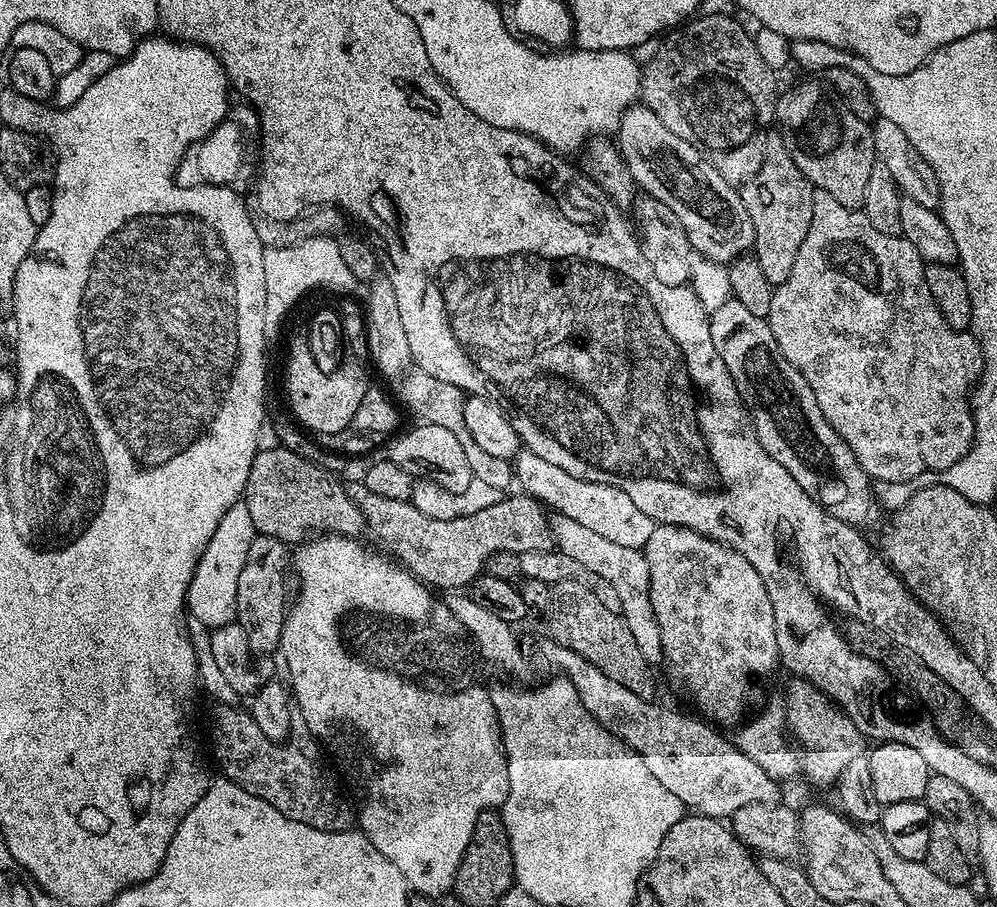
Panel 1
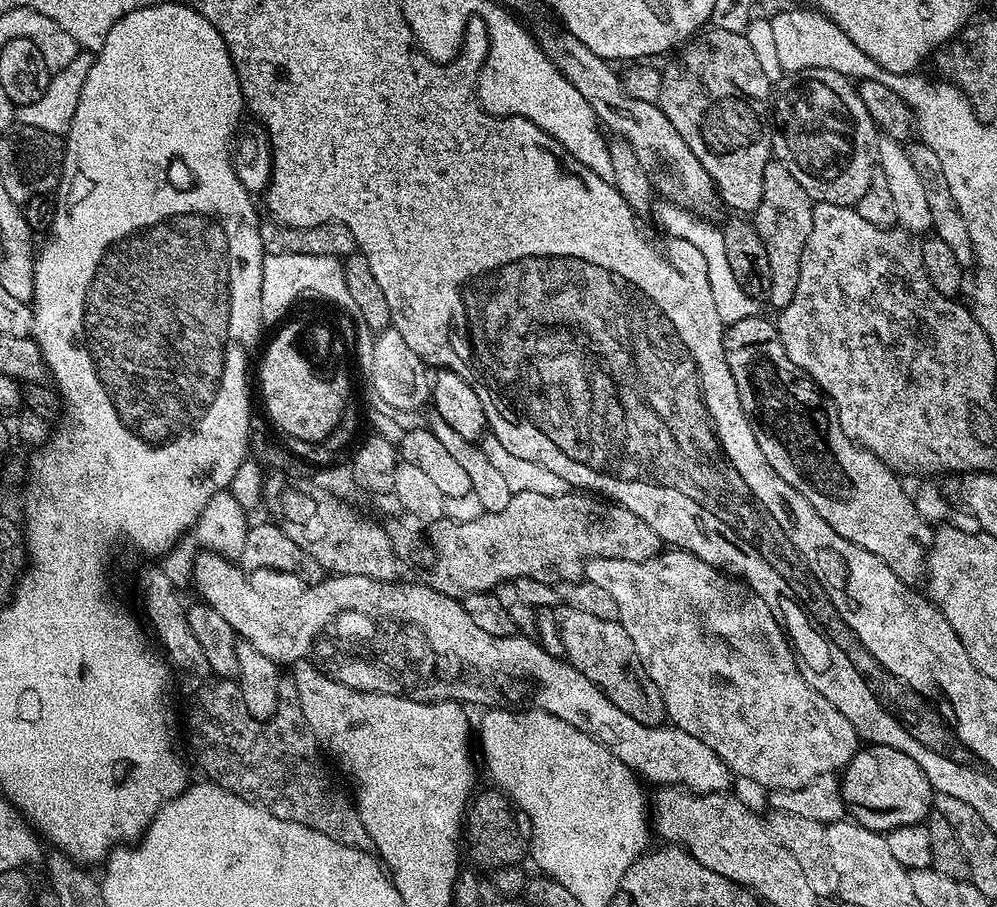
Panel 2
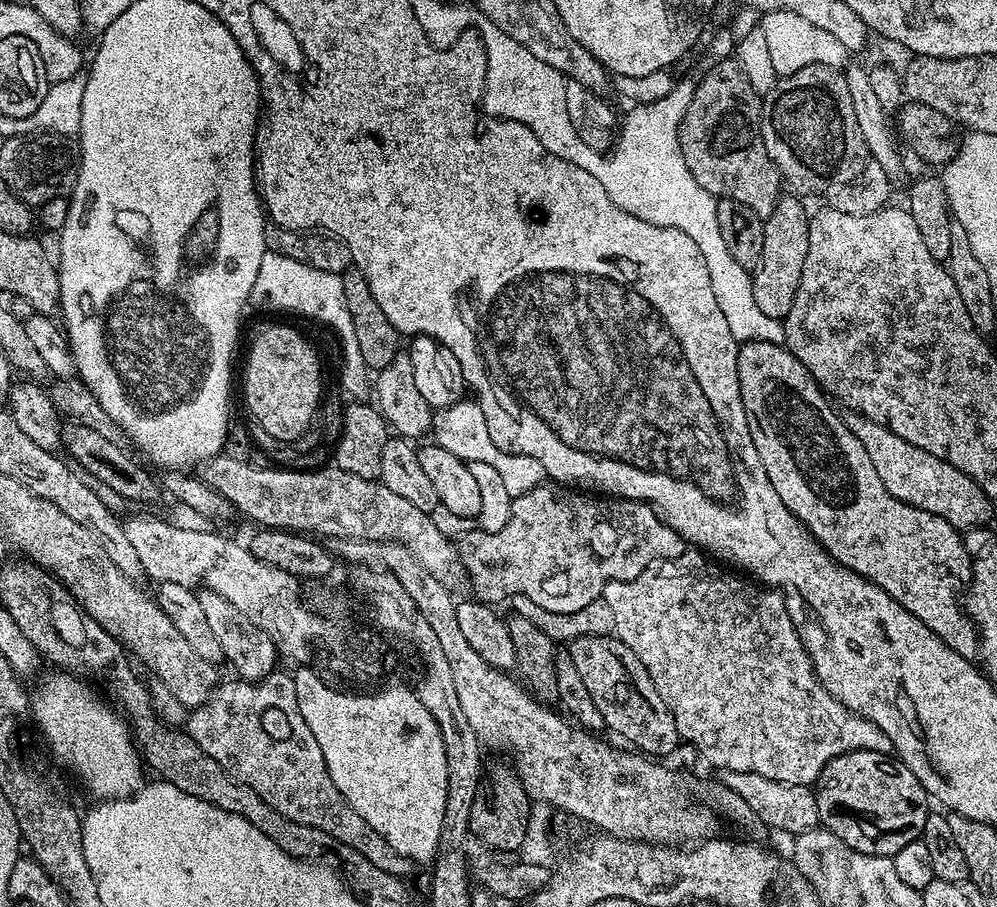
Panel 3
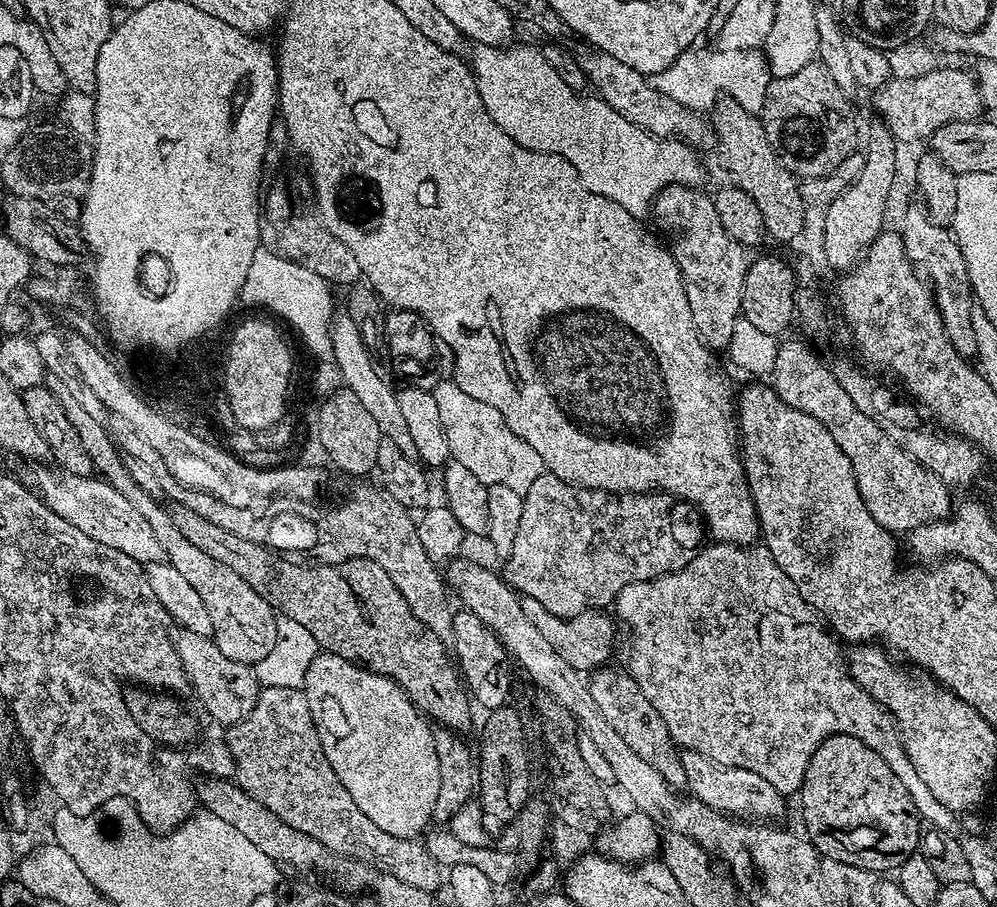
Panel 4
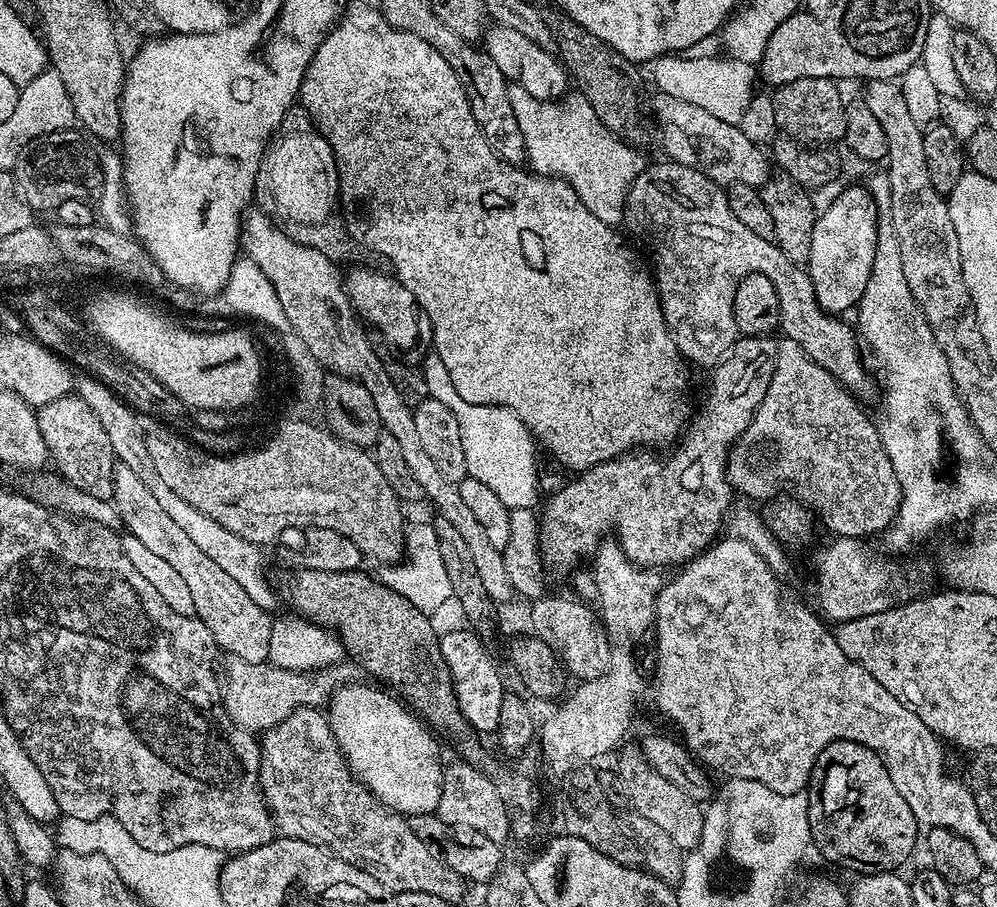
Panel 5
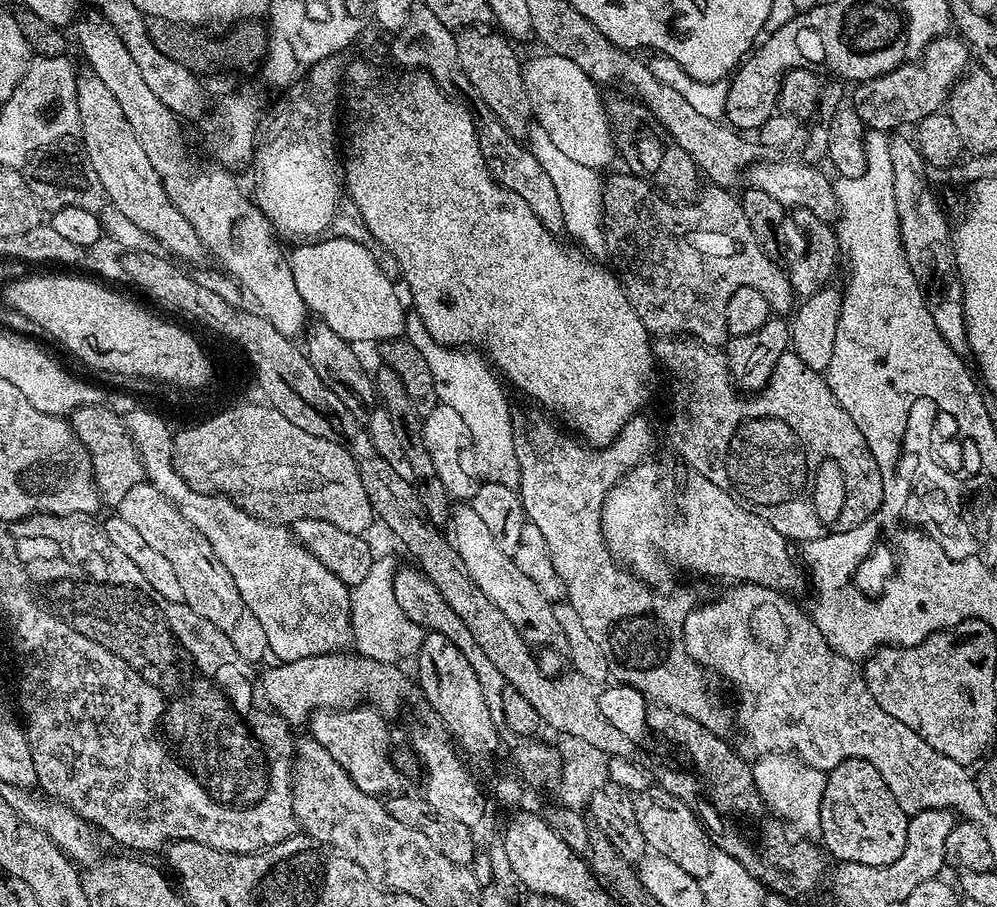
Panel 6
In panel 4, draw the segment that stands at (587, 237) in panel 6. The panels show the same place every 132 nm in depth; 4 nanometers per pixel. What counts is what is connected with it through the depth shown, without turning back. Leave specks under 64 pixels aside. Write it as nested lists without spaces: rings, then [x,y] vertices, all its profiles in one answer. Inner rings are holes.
[[[477,44],[472,48],[470,67],[476,77],[476,89],[482,98],[482,106],[494,118],[494,122],[518,146],[526,146],[530,150],[558,154],[578,170],[580,181],[585,188],[594,194],[602,194],[602,198],[610,198],[610,202],[618,202],[622,210],[637,218],[649,215],[652,201],[662,189],[670,184],[699,185],[702,160],[695,156],[693,149],[680,138],[661,138],[643,132],[638,126],[626,122],[618,110],[606,106],[606,102],[593,98],[588,94],[581,94],[562,82],[554,66],[543,57],[539,47],[531,48],[528,44],[513,46],[486,46]]]

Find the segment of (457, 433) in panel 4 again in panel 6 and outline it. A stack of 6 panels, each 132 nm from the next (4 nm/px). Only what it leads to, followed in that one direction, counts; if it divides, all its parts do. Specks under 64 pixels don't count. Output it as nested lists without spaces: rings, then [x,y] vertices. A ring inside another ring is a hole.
[[[415,314],[407,317],[406,339],[418,354],[422,354],[422,358],[426,358],[426,366],[434,378],[437,401],[446,406],[454,406],[454,411],[460,415],[462,422],[466,422],[470,452],[471,455],[476,455],[475,471],[479,479],[489,484],[519,489],[520,471],[518,454],[514,454],[512,429],[514,412],[513,409],[508,409],[508,400],[500,389],[501,381],[497,373],[489,367],[479,351],[440,344]]]

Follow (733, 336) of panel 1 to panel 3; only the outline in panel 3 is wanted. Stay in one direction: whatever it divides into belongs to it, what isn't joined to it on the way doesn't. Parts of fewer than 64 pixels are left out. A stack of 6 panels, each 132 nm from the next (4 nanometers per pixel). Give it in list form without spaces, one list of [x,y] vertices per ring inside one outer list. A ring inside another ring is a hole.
[[[756,341],[741,343],[736,354],[736,369],[738,370],[738,382],[742,394],[742,406],[746,410],[746,418],[752,435],[752,445],[758,450],[758,458],[766,470],[766,478],[770,478],[770,486],[774,486],[778,498],[782,498],[786,510],[790,510],[800,519],[801,524],[816,539],[816,543],[821,544],[832,555],[833,560],[838,561],[839,564],[852,572],[864,576],[882,590],[886,590],[886,594],[890,594],[890,598],[894,598],[903,608],[910,610],[910,614],[914,618],[918,618],[918,622],[930,626],[932,633],[938,638],[942,638],[942,642],[946,642],[946,646],[950,646],[950,650],[962,654],[970,661],[975,661],[980,651],[980,634],[962,607],[962,593],[972,582],[974,556],[968,553],[968,548],[964,545],[963,538],[960,537],[963,536],[961,529],[950,526],[950,522],[946,522],[946,518],[938,518],[934,514],[923,512],[898,498],[894,498],[894,494],[890,494],[890,490],[886,490],[886,486],[882,486],[882,478],[878,478],[878,470],[874,470],[874,462],[870,462],[870,454],[866,454],[862,442],[858,442],[858,438],[854,438],[854,434],[844,425],[843,419],[839,415],[836,417],[835,410],[831,408],[833,405],[825,396],[820,385],[804,369],[802,362],[795,360],[787,347]]]

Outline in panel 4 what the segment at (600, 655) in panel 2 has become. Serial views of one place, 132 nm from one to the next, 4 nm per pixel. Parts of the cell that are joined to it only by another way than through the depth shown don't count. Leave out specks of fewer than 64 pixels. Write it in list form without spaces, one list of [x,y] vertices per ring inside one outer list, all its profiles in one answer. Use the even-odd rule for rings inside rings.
[[[601,666],[595,669],[587,681],[594,702],[598,702],[598,710],[602,710],[602,718],[606,718],[611,728],[618,730],[626,746],[630,746],[630,750],[634,750],[634,754],[638,754],[642,762],[654,766],[654,770],[658,770],[658,774],[662,774],[666,782],[670,782],[673,786],[686,785],[687,778],[680,761],[681,749],[666,730],[666,722],[662,722],[662,714],[658,714],[650,698],[642,694],[638,682],[634,682],[631,671],[624,669],[623,672],[620,668],[612,667]]]

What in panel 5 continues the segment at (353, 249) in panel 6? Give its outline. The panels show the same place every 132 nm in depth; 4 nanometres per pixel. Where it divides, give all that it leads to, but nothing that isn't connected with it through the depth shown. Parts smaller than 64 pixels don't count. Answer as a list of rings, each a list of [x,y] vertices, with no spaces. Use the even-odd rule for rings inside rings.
[[[356,268],[352,273],[347,273],[348,297],[352,299],[356,315],[361,321],[369,325],[372,323],[384,335],[383,343],[391,346],[397,353],[405,354],[411,348],[427,349],[432,343],[432,327],[426,310],[418,306],[414,294],[410,294],[410,290],[406,290],[406,286],[402,286],[395,275],[385,272],[375,272],[372,268]]]

